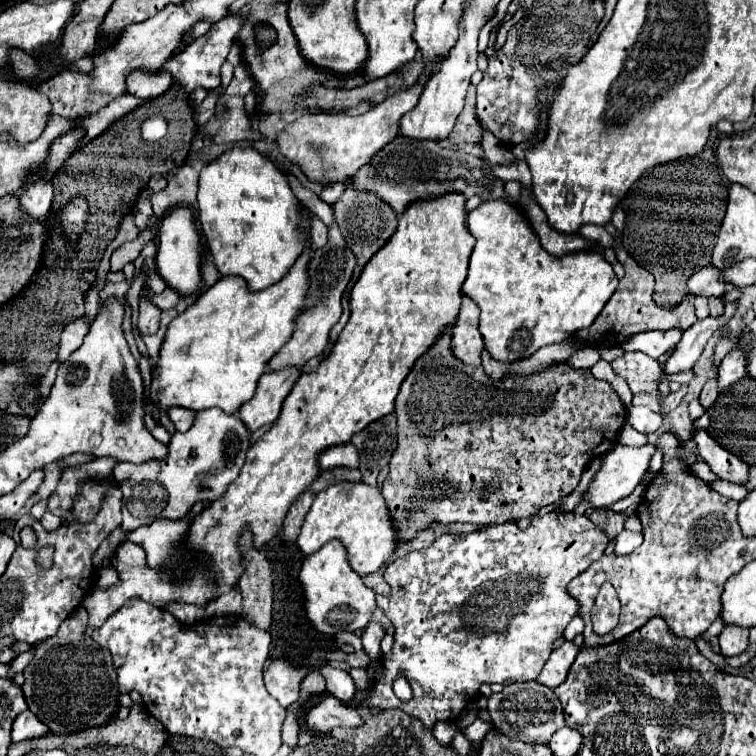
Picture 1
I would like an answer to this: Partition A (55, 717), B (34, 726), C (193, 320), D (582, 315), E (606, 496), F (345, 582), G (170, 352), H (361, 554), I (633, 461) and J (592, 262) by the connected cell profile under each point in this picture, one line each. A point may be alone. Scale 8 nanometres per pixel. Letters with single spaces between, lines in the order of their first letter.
A
B
C G
D J
E I
F
H

